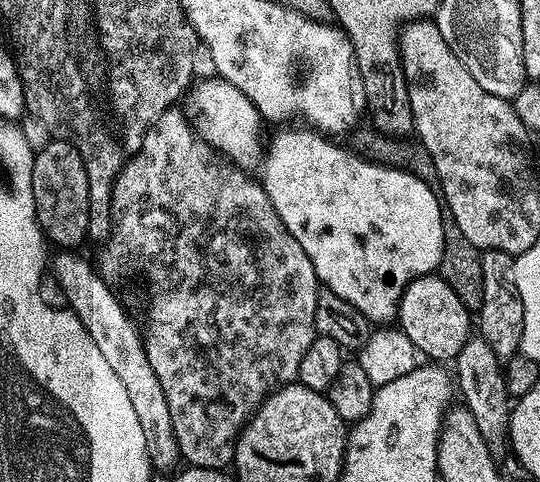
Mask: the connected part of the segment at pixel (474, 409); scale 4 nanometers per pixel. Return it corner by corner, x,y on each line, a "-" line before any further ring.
471,337
465,343
455,360
455,383
462,395
463,405
468,408
471,417
475,417
475,425
479,425
479,434
487,444
491,457
499,465
505,465
511,459
511,444
509,441
509,413
511,396
505,384
503,360
495,357
491,345
480,337

